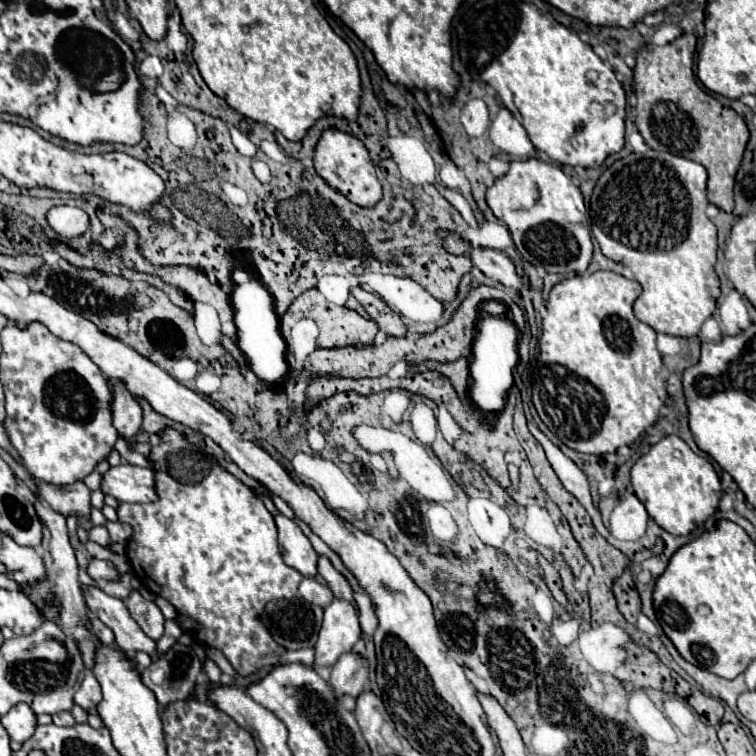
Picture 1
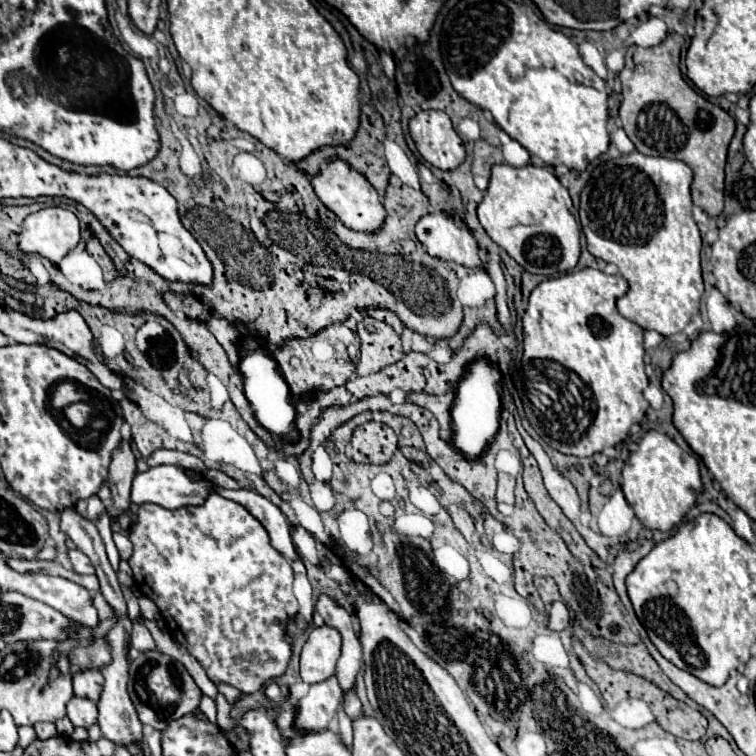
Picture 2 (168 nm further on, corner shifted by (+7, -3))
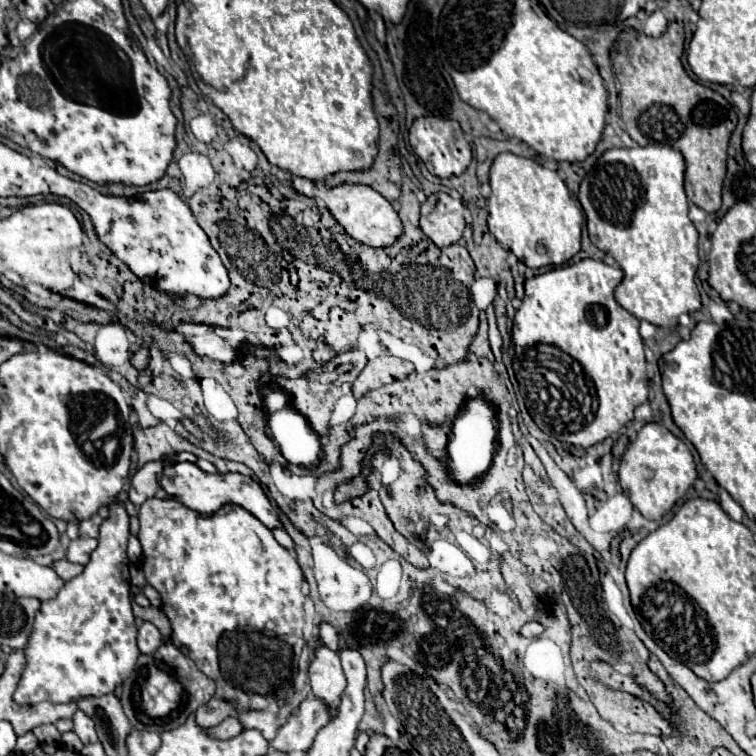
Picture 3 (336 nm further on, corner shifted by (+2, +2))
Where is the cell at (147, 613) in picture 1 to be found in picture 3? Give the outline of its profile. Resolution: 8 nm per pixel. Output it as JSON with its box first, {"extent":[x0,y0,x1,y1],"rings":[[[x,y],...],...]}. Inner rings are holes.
{"extent":[137,622,163,654],"rings":[[[143,622],[143,626],[139,628],[139,634],[137,634],[139,650],[143,654],[153,654],[161,646],[161,642],[163,642],[161,632],[151,622]]]}

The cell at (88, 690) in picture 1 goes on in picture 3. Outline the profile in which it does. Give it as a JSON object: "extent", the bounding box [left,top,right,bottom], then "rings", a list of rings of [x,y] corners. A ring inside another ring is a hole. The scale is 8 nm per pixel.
{"extent":[73,710,97,744],"rings":[[[77,710],[77,712],[73,714],[73,722],[75,722],[75,732],[77,732],[77,736],[81,738],[83,744],[97,742],[95,724],[93,724],[93,720],[91,720],[83,710]]]}

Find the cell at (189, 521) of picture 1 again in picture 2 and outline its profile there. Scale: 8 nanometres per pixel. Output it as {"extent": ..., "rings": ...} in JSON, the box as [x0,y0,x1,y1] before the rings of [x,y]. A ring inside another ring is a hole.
{"extent":[128,493,300,695],"rings":[[[216,493],[208,495],[202,507],[176,511],[144,503],[138,509],[138,521],[130,533],[130,541],[134,553],[128,563],[142,595],[158,605],[166,625],[170,625],[168,631],[172,637],[186,645],[212,683],[226,683],[248,695],[260,691],[270,679],[284,675],[292,655],[292,639],[288,637],[286,623],[300,609],[292,593],[294,571],[270,545],[270,537],[256,517],[242,505]]]}

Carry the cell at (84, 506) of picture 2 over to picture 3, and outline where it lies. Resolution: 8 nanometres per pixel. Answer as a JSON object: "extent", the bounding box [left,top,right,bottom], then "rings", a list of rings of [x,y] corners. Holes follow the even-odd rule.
{"extent":[79,514,103,536],"rings":[[[93,514],[91,518],[87,518],[87,520],[83,520],[81,524],[79,524],[79,528],[81,528],[81,534],[87,534],[87,536],[99,536],[99,526],[101,526],[101,522],[103,522],[103,518],[99,516],[99,514]]]}

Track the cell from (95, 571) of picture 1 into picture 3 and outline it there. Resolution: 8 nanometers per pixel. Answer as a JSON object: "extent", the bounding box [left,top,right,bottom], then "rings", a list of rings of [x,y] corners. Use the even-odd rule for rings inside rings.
{"extent":[67,538,97,566],"rings":[[[77,538],[67,548],[67,560],[85,566],[95,550],[97,550],[97,540],[95,538]]]}

